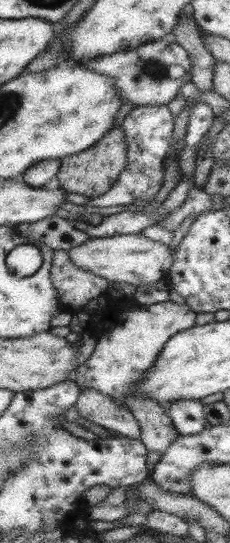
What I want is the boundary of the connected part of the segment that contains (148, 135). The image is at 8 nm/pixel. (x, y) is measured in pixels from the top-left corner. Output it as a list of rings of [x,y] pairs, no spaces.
[[[146,105],[134,107],[124,118],[120,128],[125,136],[126,168],[104,194],[90,199],[84,206],[118,206],[134,202],[150,202],[162,185],[164,158],[171,146],[173,117],[166,105]]]

